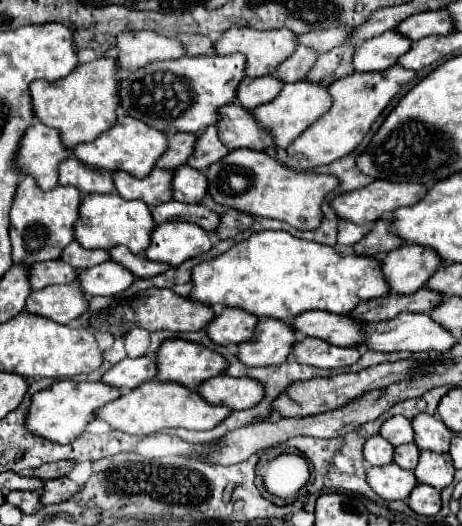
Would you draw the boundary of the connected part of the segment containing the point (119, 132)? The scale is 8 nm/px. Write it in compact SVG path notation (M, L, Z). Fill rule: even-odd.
M119 114L117 124L109 130L103 132L97 140L85 142L75 146L75 158L81 162L95 166L95 168L107 168L107 170L125 170L137 178L149 176L149 172L155 168L157 160L165 154L167 150L167 136L145 122L129 116L129 114Z

